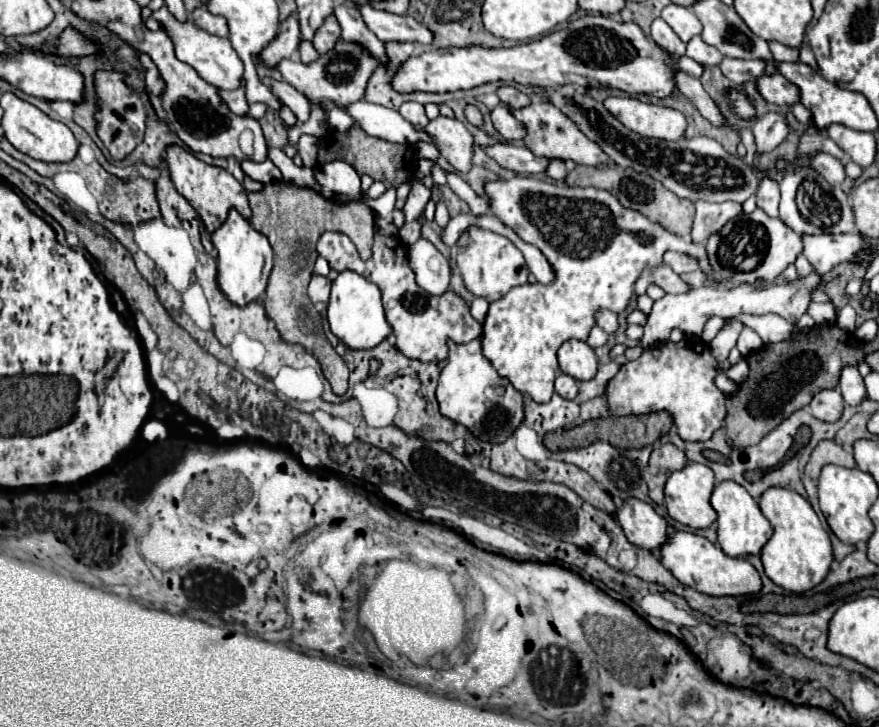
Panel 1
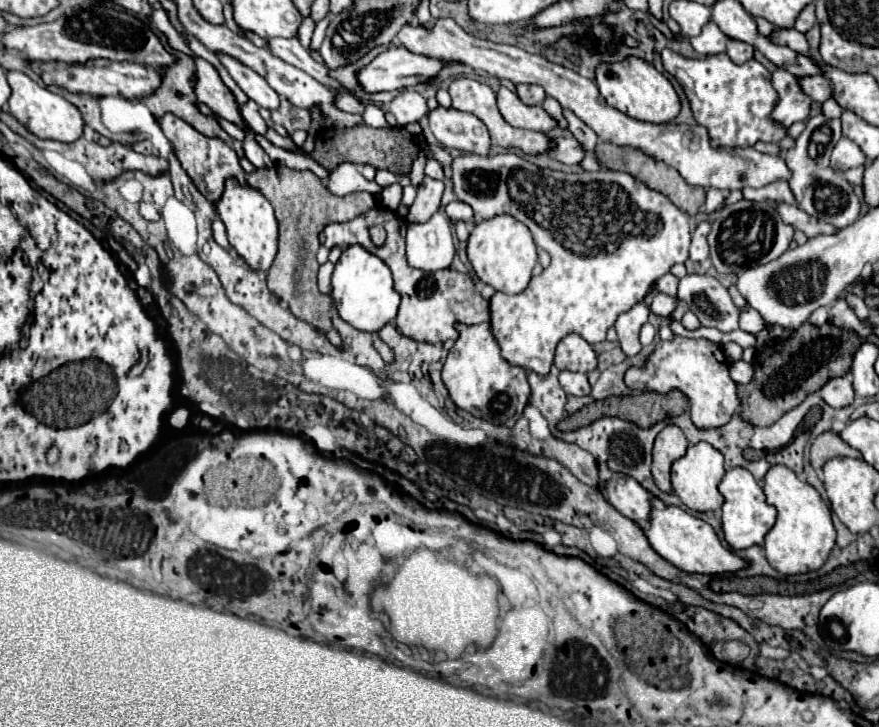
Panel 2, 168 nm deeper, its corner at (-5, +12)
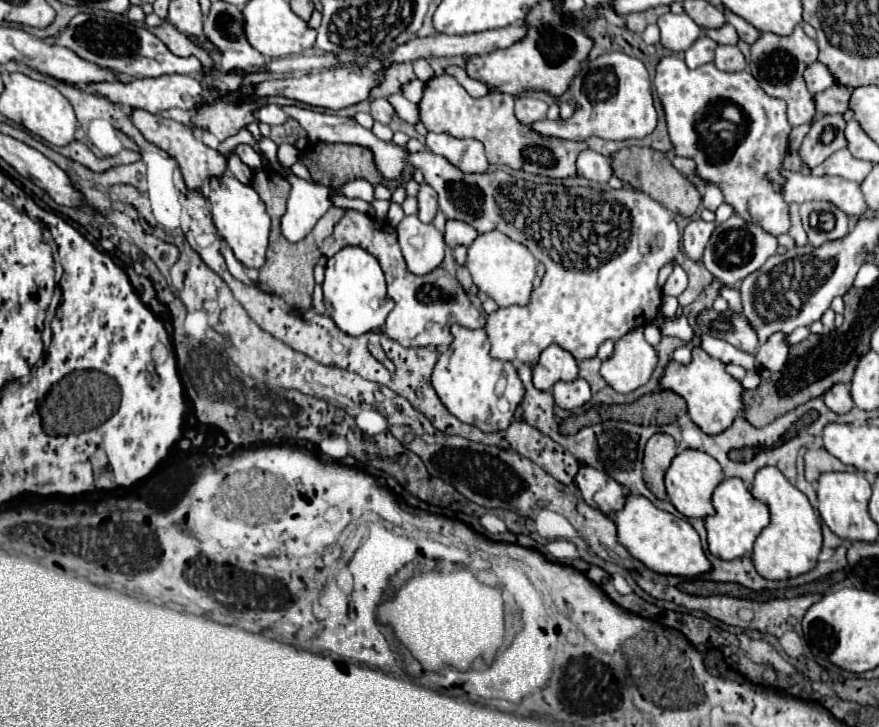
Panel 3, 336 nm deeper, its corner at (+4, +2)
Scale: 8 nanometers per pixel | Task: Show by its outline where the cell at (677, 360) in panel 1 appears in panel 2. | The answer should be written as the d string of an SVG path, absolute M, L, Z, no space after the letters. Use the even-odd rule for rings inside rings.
M675 336L673 340L659 340L655 350L649 354L643 366L631 366L625 372L625 384L631 390L645 390L667 394L671 390L681 390L689 398L691 420L697 428L719 428L729 422L737 412L737 384L727 374L729 362L723 354L723 348L705 338L683 338Z

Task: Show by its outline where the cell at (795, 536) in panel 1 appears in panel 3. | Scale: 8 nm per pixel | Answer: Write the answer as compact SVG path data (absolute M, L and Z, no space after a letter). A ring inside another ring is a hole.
M776 466L760 468L754 476L750 492L770 508L770 524L754 542L752 562L756 572L766 580L786 580L810 572L822 550L822 530L808 498L792 486Z

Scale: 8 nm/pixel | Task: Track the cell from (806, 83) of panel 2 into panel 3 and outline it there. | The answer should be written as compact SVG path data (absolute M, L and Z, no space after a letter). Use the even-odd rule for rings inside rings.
M836 84L814 96L816 112L820 114L844 114L848 110L852 90L844 84Z

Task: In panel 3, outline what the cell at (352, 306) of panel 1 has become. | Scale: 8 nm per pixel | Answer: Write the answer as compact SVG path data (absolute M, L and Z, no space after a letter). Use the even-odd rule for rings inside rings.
M346 246L328 258L324 276L324 300L330 304L330 316L336 326L350 336L378 330L384 326L386 316L394 308L394 300L388 298L384 272L378 260L360 246Z

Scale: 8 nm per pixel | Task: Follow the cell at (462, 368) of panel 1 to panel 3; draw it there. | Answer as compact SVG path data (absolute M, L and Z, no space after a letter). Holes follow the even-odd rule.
M460 324L452 326L454 342L440 354L434 372L432 386L442 404L462 422L480 428L482 432L506 430L514 418L514 410L524 398L522 380L512 362L494 360L490 356L490 340L486 330L470 330Z

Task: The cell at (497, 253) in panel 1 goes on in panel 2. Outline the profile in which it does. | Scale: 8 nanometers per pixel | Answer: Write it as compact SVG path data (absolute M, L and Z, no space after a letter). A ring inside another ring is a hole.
M503 214L481 220L473 226L467 240L467 258L481 282L505 294L519 294L527 288L531 280L531 270L537 264L537 250L529 228L515 218Z

